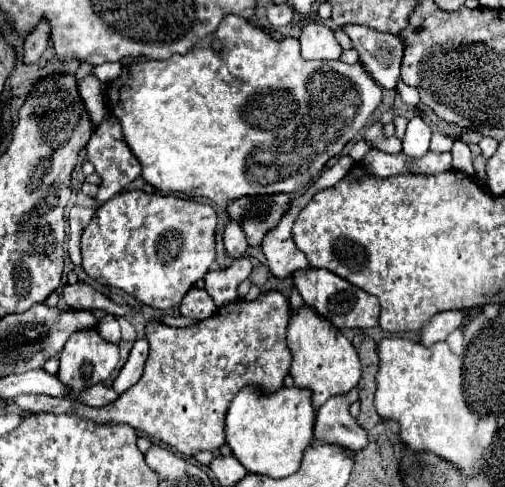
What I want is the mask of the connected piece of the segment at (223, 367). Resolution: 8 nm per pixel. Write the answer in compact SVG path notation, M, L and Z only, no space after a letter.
M278 291L262 293L256 301L234 301L220 307L212 317L200 321L192 327L168 327L164 323L148 323L146 337L150 341L150 355L144 367L142 379L132 385L126 393L120 395L110 407L88 407L78 405L72 399L54 399L48 395L18 395L16 403L24 411L42 411L42 413L70 413L76 411L96 423L128 423L136 431L144 431L148 437L154 437L182 455L192 457L198 451L216 451L226 443L224 437L224 415L230 401L242 387L256 387L260 393L274 393L284 385L284 377L290 369L290 349L286 343L286 327L290 319L290 303Z

